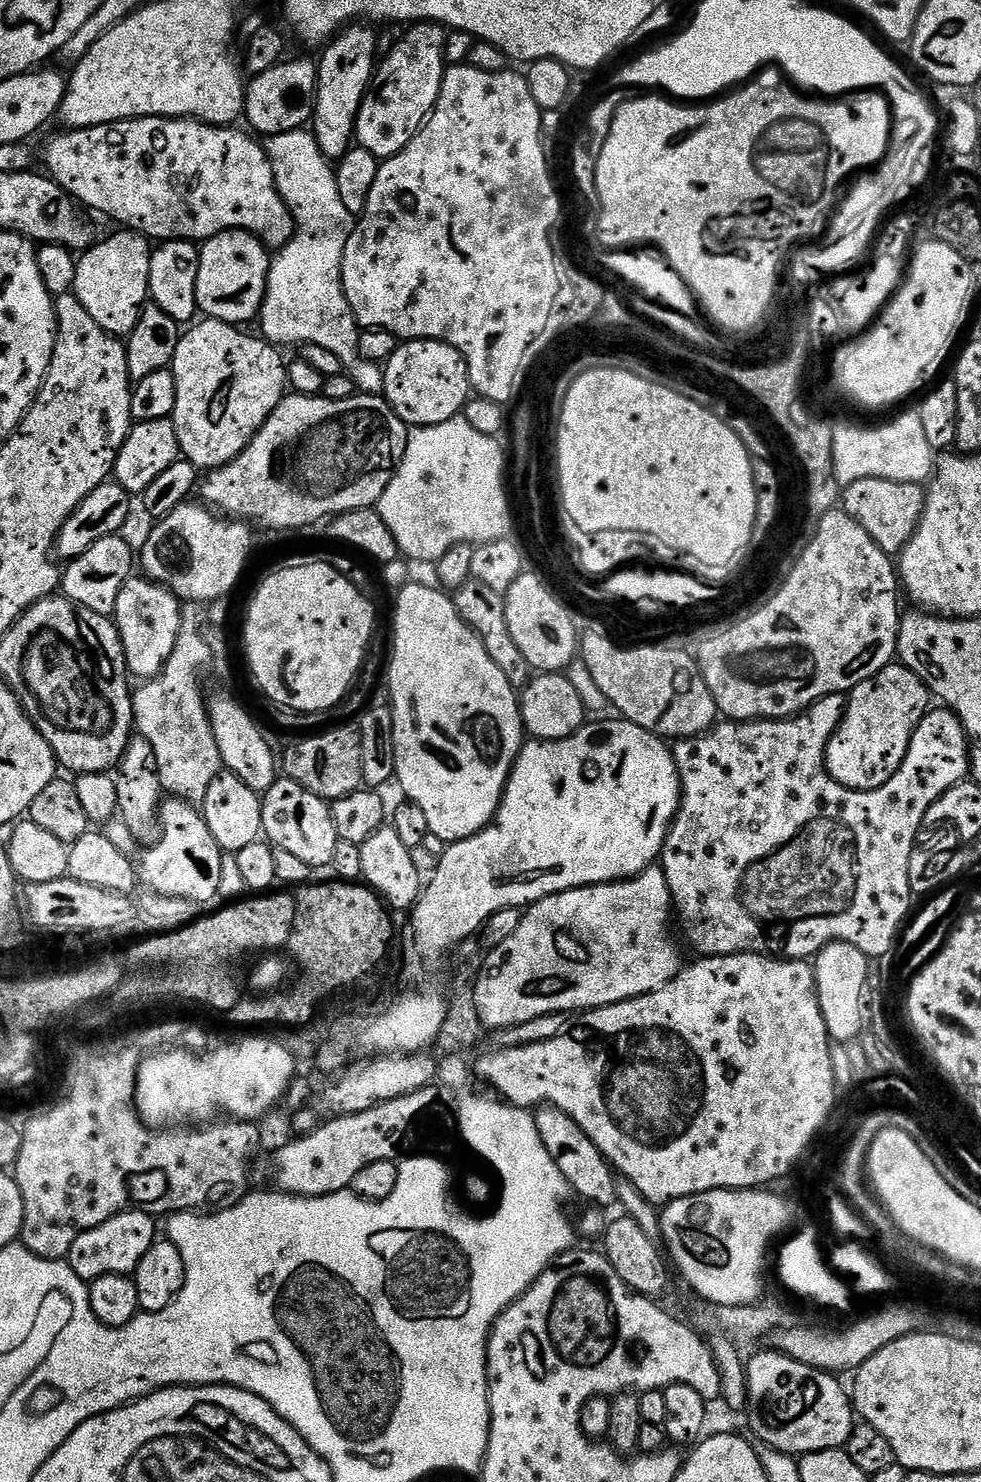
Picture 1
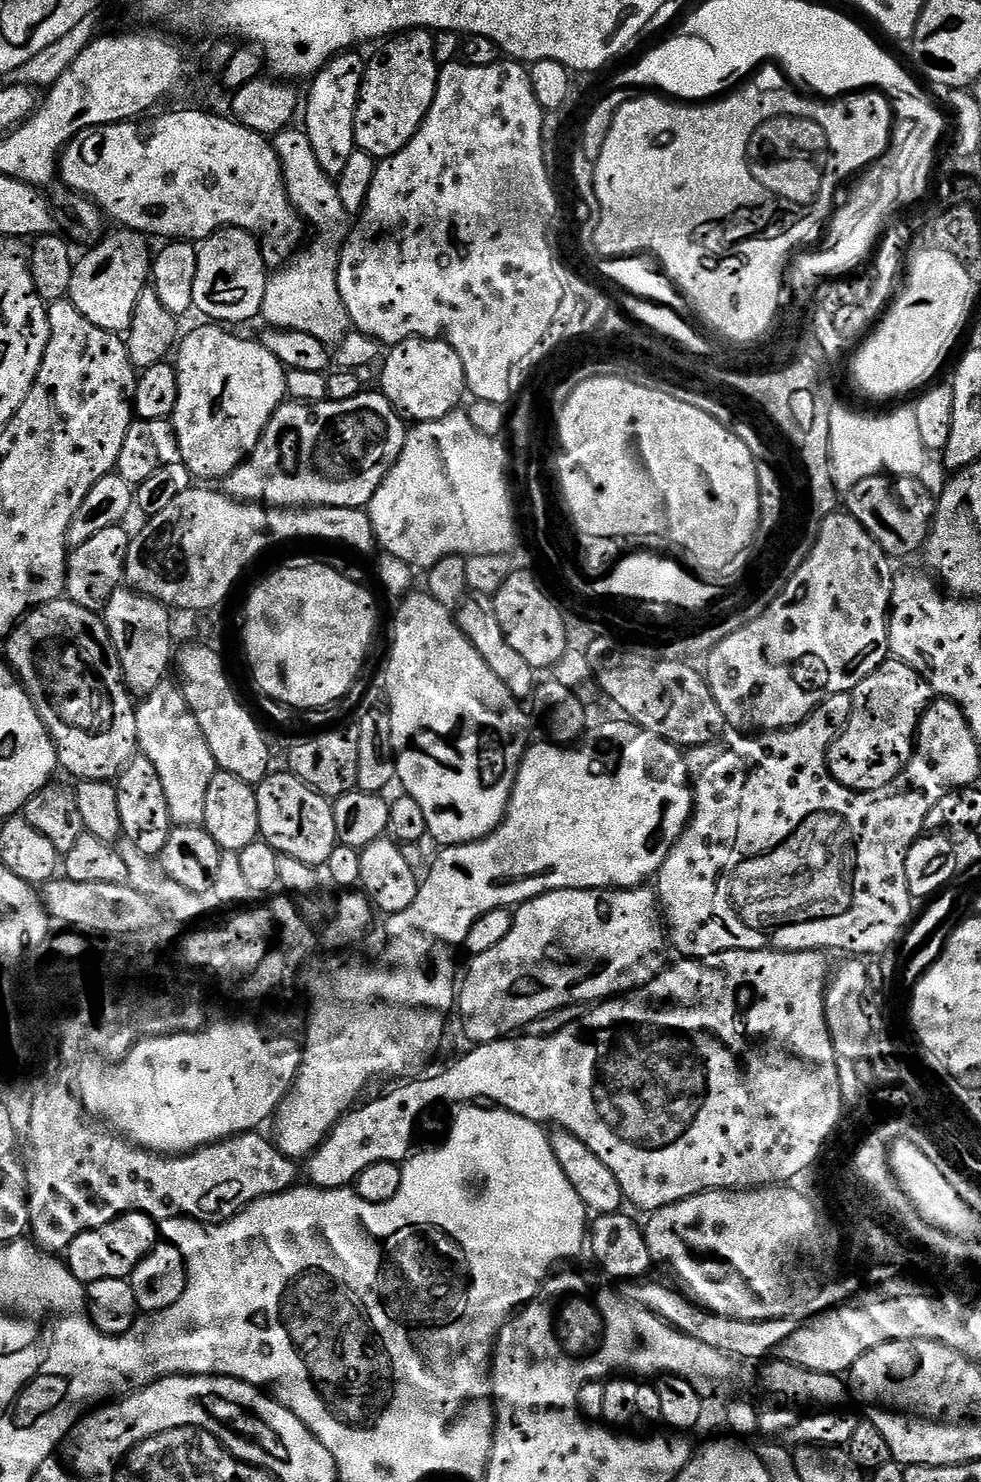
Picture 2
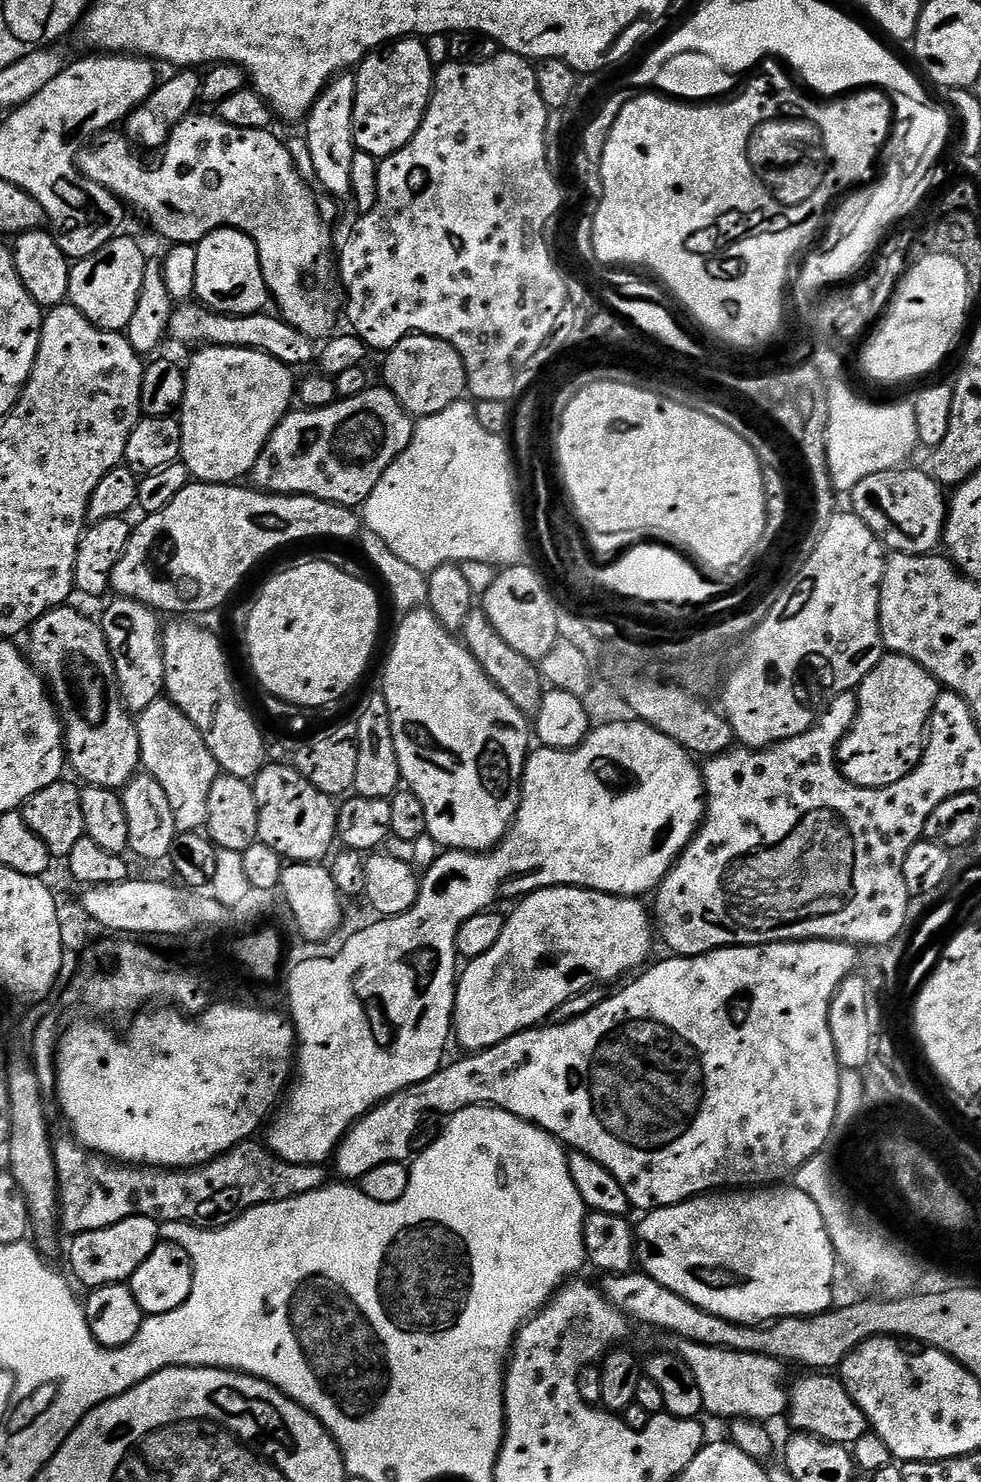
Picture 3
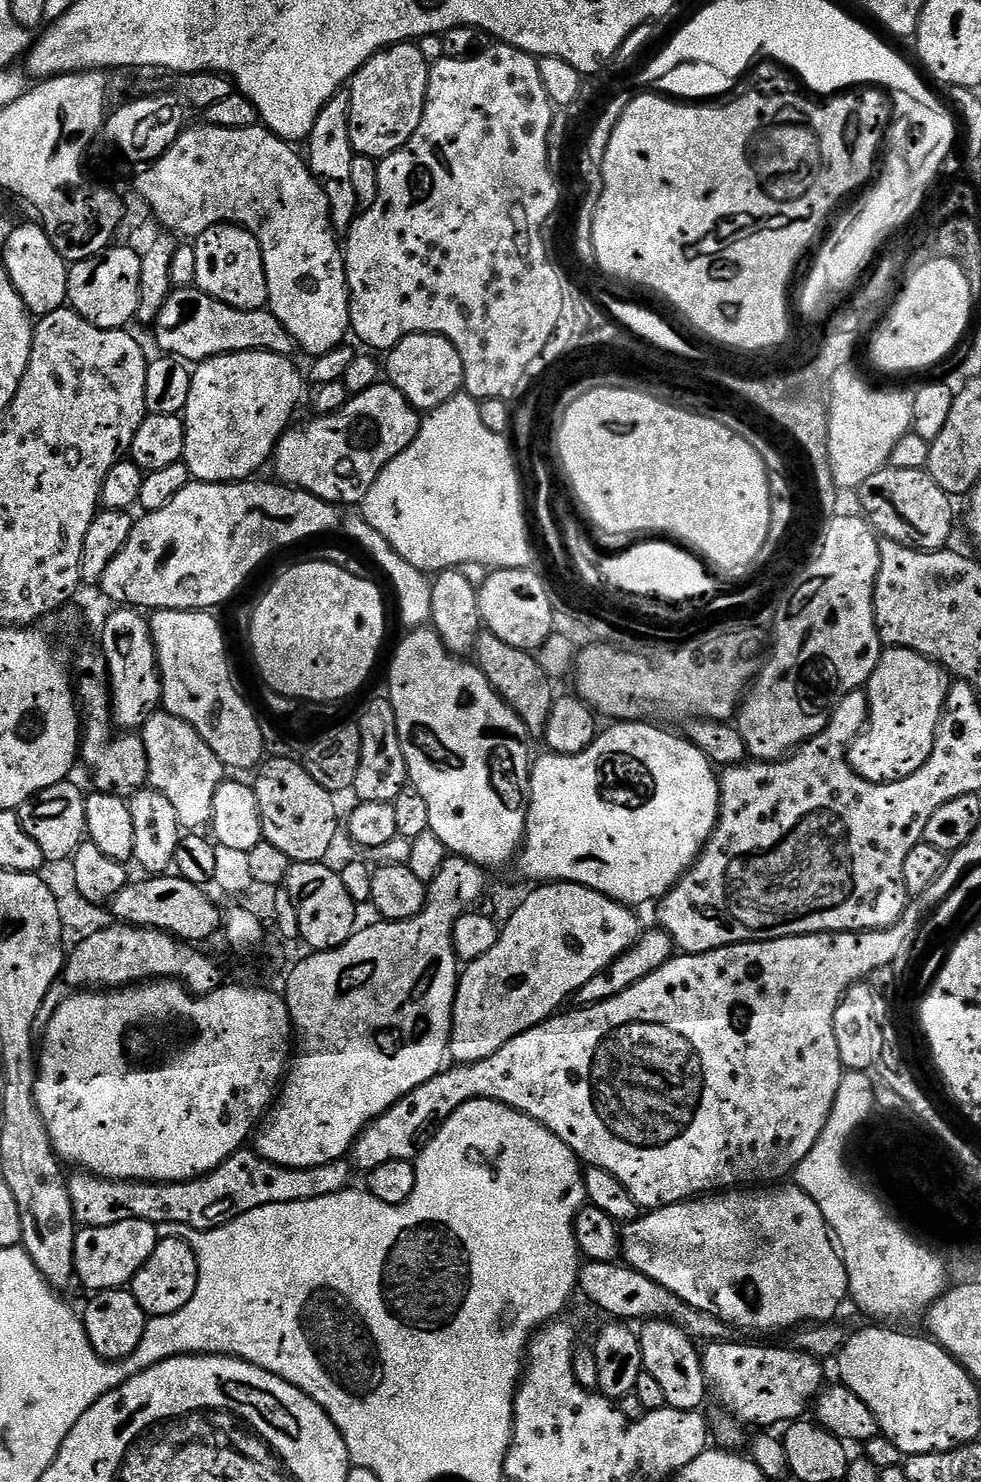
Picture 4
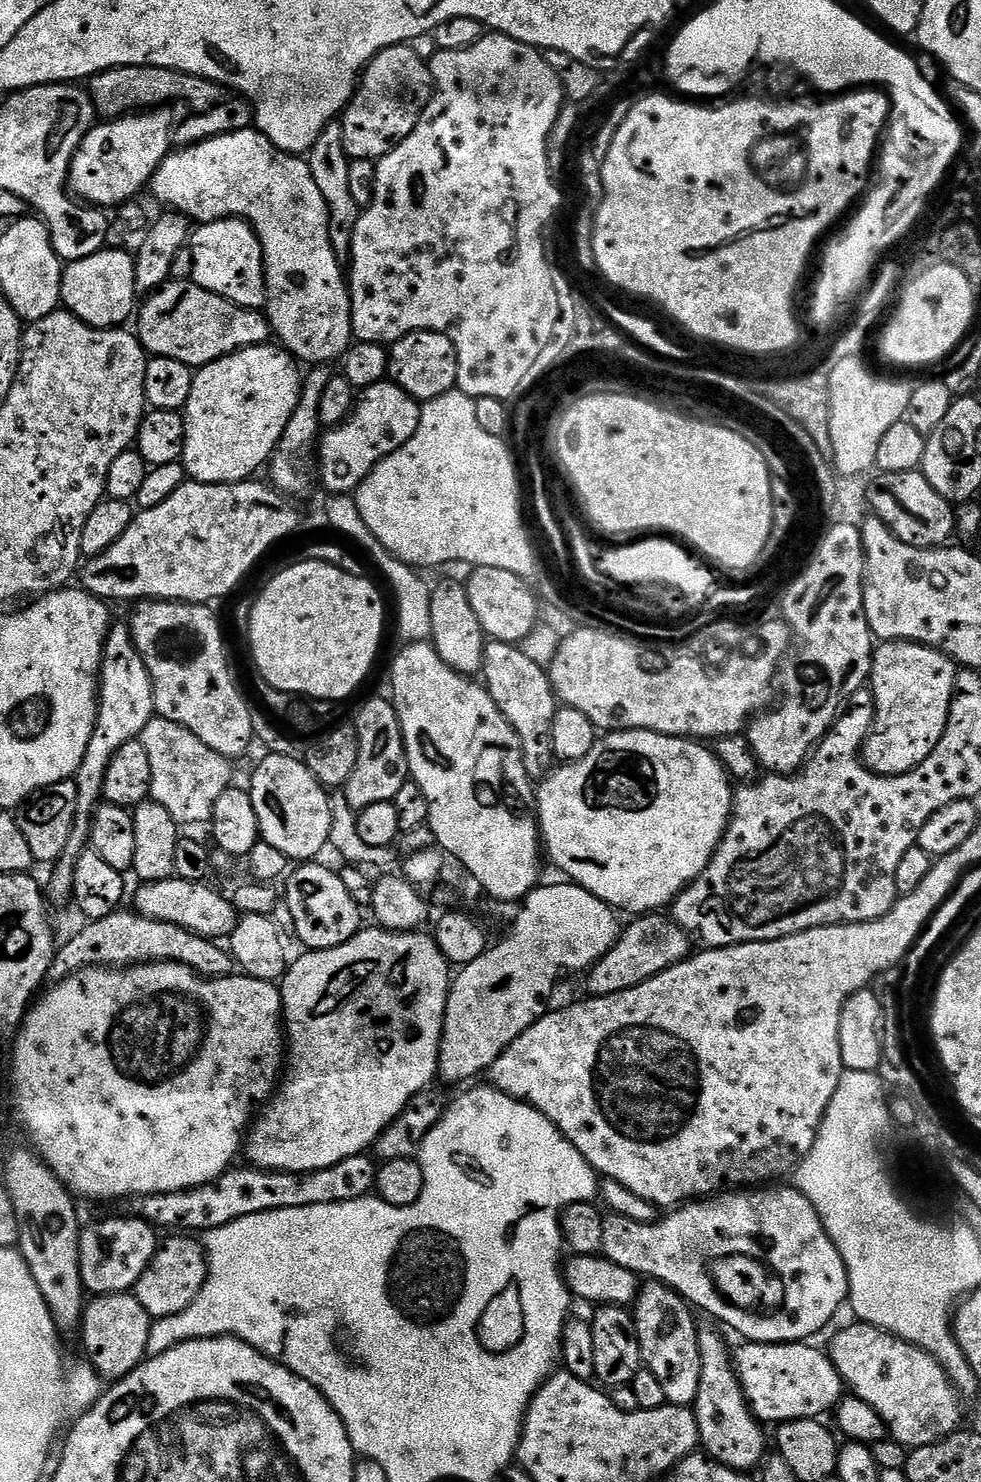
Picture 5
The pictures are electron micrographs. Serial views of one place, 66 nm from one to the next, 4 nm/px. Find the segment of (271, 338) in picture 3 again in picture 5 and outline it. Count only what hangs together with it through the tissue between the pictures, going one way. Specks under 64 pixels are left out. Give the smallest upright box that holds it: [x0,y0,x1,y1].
[138,279,272,370]

